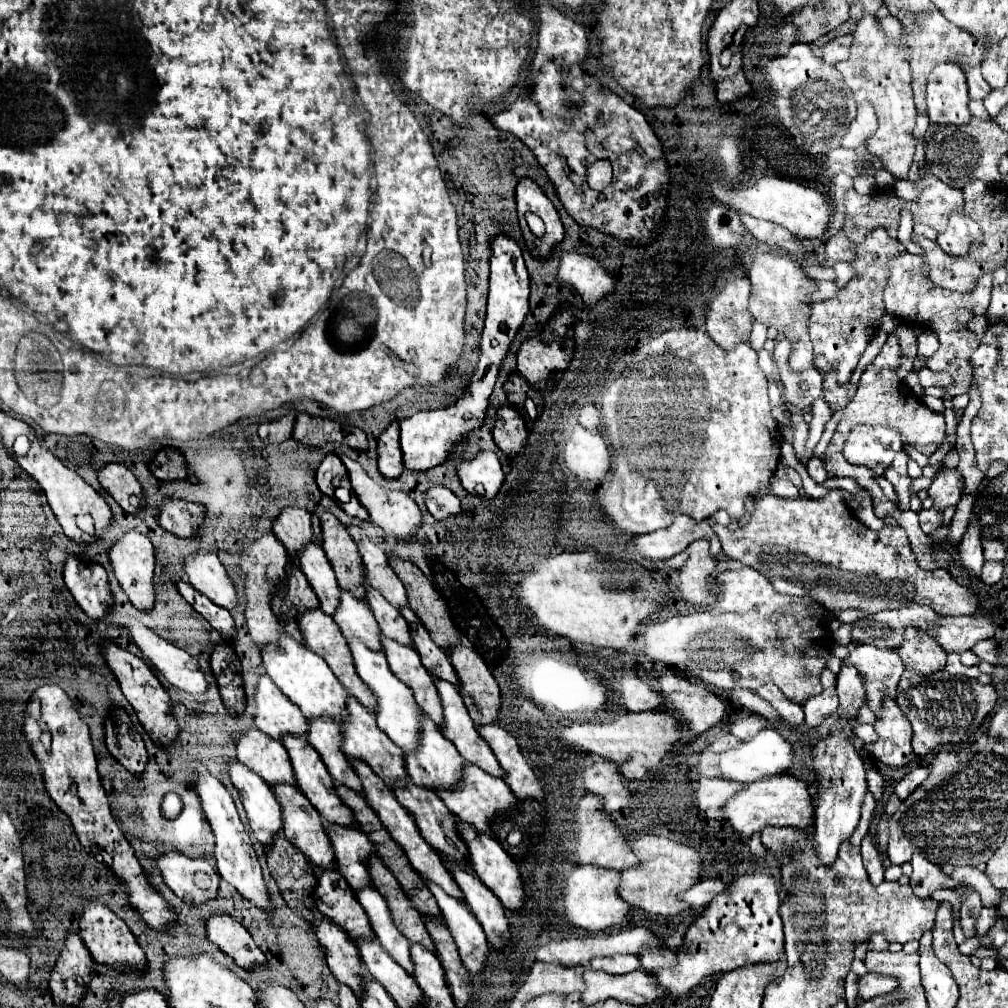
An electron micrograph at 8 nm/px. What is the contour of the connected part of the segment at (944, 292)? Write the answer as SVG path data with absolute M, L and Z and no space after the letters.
M906 253L902 257L892 259L888 263L888 271L890 271L890 279L884 289L886 311L912 327L920 327L922 331L934 331L938 335L940 349L928 359L926 365L932 371L948 371L952 375L954 387L946 389L950 395L966 393L972 383L972 367L968 359L988 329L984 309L990 303L992 273L986 273L984 277L980 277L976 289L970 295L966 295L966 293L944 289L944 287L936 287L924 275L924 261L918 255Z

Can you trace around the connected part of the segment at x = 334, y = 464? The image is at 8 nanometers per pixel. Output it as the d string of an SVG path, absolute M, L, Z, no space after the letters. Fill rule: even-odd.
M328 455L322 465L318 467L318 473L316 473L316 481L318 481L318 487L324 495L328 495L330 499L334 499L334 491L338 487L346 487L352 491L352 485L350 485L350 479L348 479L348 471L344 467L344 463L340 461L338 455Z

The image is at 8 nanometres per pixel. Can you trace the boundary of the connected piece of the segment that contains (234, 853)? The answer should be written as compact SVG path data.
M196 763L196 769L198 769L198 781L194 783L194 789L198 791L200 799L202 799L202 807L204 807L204 813L212 825L212 831L216 835L216 863L218 863L218 873L224 881L228 881L230 885L236 887L236 891L244 897L244 899L250 899L250 903L258 909L262 909L264 913L270 913L272 911L272 903L270 903L270 895L268 895L268 887L264 883L264 877L262 877L262 869L260 869L260 863L258 863L258 857L254 853L254 847L250 843L250 837L248 833L244 831L244 825L238 817L238 811L234 807L234 801L230 797L230 793L226 791L226 787L216 779L212 777L208 771L206 771L206 765L202 763Z

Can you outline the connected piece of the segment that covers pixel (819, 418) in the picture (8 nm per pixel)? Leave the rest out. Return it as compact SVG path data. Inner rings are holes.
M822 397L816 399L810 409L812 409L812 423L810 423L810 435L808 435L808 441L806 441L806 453L816 447L818 439L824 431L826 421L832 417L832 411L830 411L830 407L826 405L826 401Z

